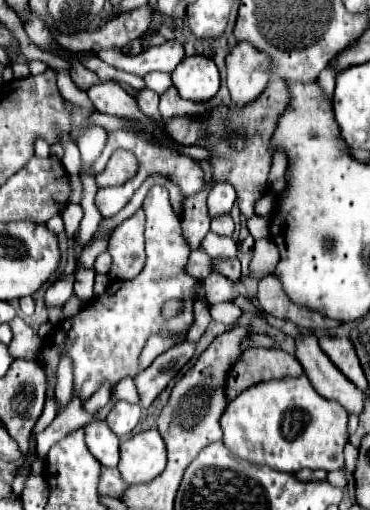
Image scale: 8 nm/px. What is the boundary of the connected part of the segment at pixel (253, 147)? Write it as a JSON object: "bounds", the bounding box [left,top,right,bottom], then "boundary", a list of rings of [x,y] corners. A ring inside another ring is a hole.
{"bounds":[171,79,289,217],"boundary":[[[271,79],[267,91],[263,91],[263,99],[259,103],[251,103],[251,107],[235,109],[229,107],[229,125],[227,125],[227,109],[215,107],[215,119],[211,119],[211,127],[195,127],[195,123],[187,123],[187,119],[175,117],[171,121],[171,139],[177,143],[191,143],[199,147],[213,149],[219,157],[229,159],[213,159],[213,179],[229,181],[237,189],[239,207],[245,217],[253,217],[255,203],[267,193],[267,177],[271,171],[271,137],[277,129],[279,117],[287,109],[289,103],[287,83],[279,79]]]}

